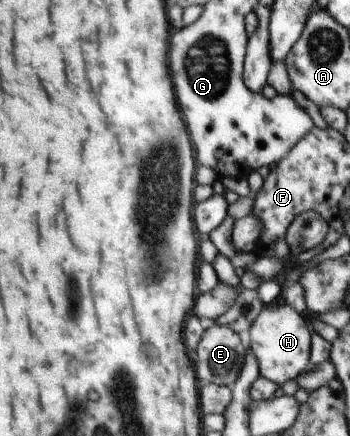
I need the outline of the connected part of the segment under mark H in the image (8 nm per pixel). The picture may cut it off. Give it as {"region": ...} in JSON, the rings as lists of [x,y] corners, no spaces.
{"region":[[[288,305],[263,306],[248,328],[248,333],[250,352],[256,358],[261,377],[274,382],[279,387],[287,380],[299,378],[307,370],[311,362],[312,334],[309,334],[303,318]]]}

